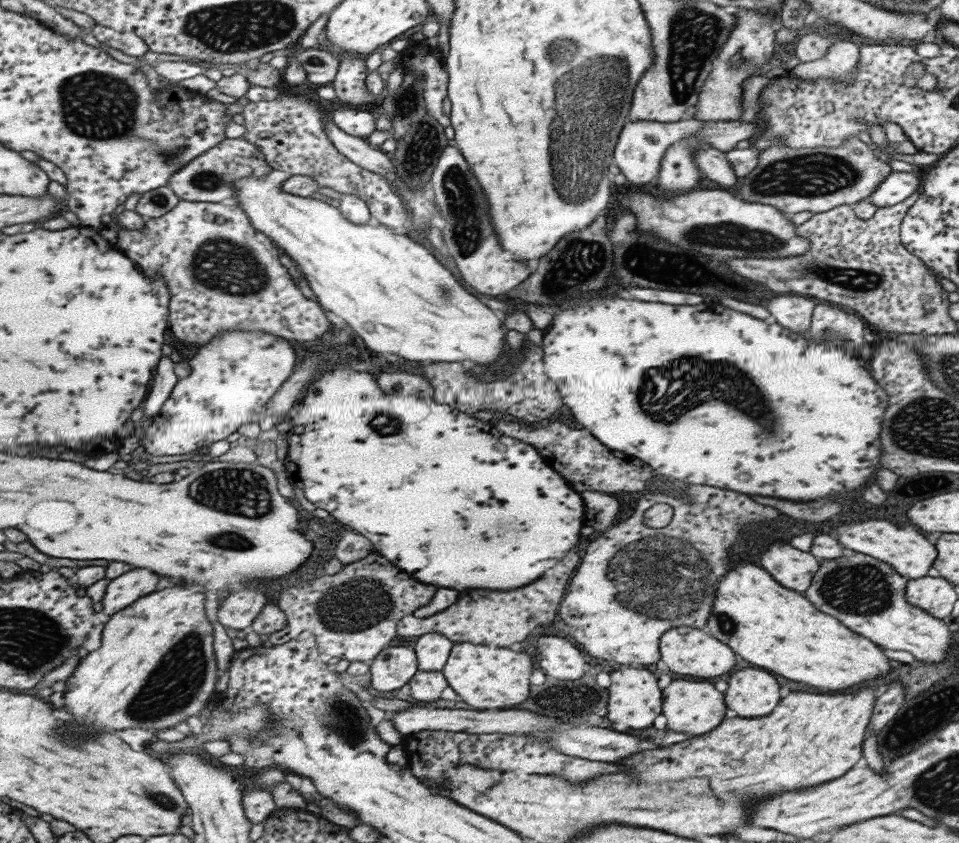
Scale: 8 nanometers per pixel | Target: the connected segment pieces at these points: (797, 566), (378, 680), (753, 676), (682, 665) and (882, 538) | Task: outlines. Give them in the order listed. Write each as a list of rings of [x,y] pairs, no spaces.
[[[779,542],[766,548],[757,564],[769,572],[775,582],[798,593],[806,590],[819,568],[819,560],[809,552],[799,552]]]
[[[386,646],[370,661],[370,685],[379,692],[401,688],[418,671],[414,650],[405,646]]]
[[[737,670],[729,676],[725,690],[725,706],[737,716],[761,718],[773,712],[779,702],[779,686],[775,678],[763,670]]]
[[[693,627],[670,628],[668,631],[663,632],[663,636],[658,639],[661,662],[665,662],[668,670],[675,672],[675,674],[711,678],[733,670],[735,653],[714,636],[705,634],[702,629]]]
[[[867,520],[855,524],[841,524],[837,526],[837,542],[849,550],[867,554],[889,564],[899,576],[907,579],[918,579],[927,574],[927,569],[932,566],[936,557],[936,548],[925,540],[917,530],[911,526],[899,528],[887,520]]]

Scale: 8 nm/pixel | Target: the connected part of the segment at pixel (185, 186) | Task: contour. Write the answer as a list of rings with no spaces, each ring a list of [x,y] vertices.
[[[242,138],[220,140],[213,148],[181,167],[169,178],[167,186],[182,201],[232,203],[235,199],[232,182],[245,177],[266,175],[272,168],[265,162],[263,153]]]

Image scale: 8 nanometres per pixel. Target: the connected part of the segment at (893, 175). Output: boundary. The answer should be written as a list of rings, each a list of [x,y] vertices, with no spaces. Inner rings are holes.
[[[891,171],[868,196],[876,208],[891,206],[905,200],[919,185],[916,172]]]

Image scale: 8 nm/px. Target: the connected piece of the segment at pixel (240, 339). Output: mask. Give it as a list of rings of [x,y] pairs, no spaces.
[[[259,330],[221,332],[221,336],[214,336],[213,340],[201,345],[190,360],[189,376],[173,385],[167,400],[164,400],[152,423],[145,429],[144,437],[139,440],[139,444],[155,456],[187,454],[202,446],[208,447],[235,432],[241,424],[257,419],[259,414],[265,412],[266,402],[275,389],[293,372],[293,364],[299,362],[285,339]]]

